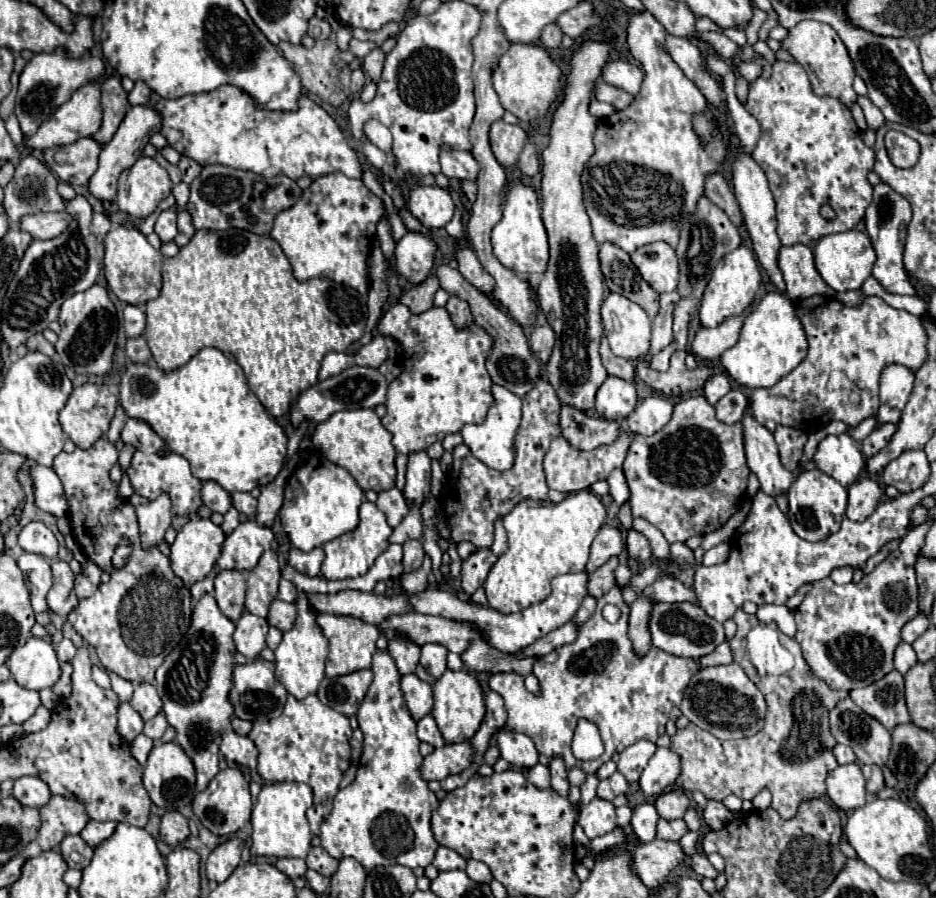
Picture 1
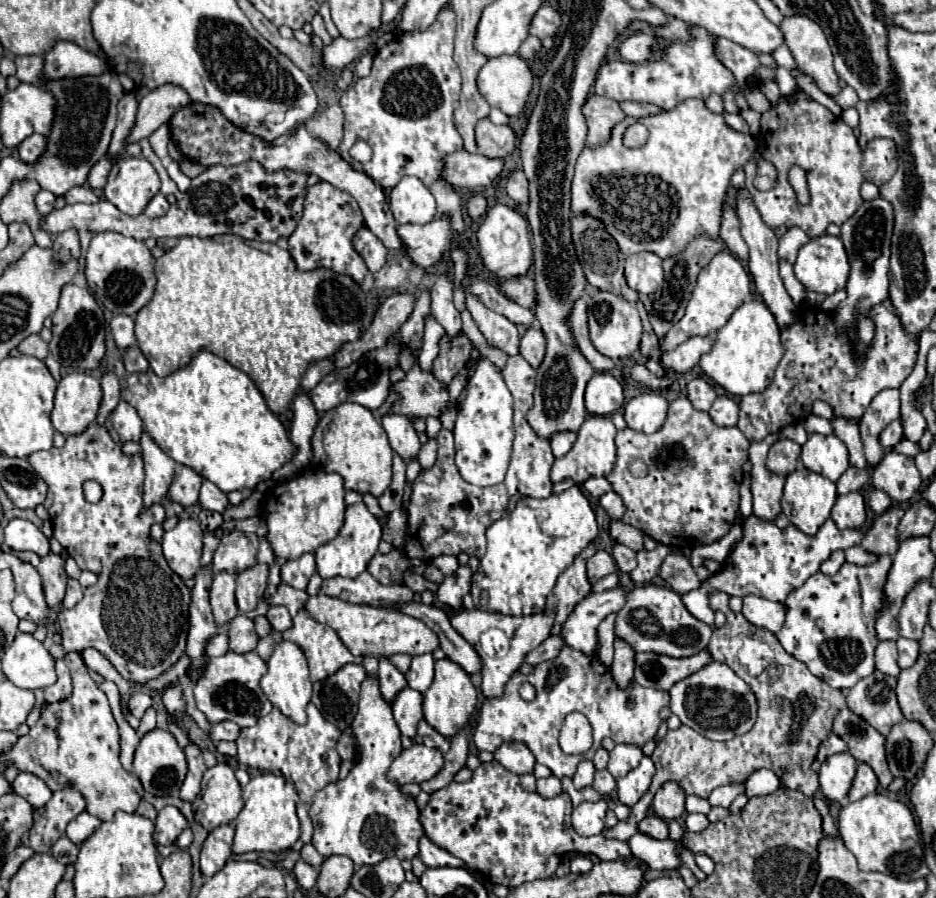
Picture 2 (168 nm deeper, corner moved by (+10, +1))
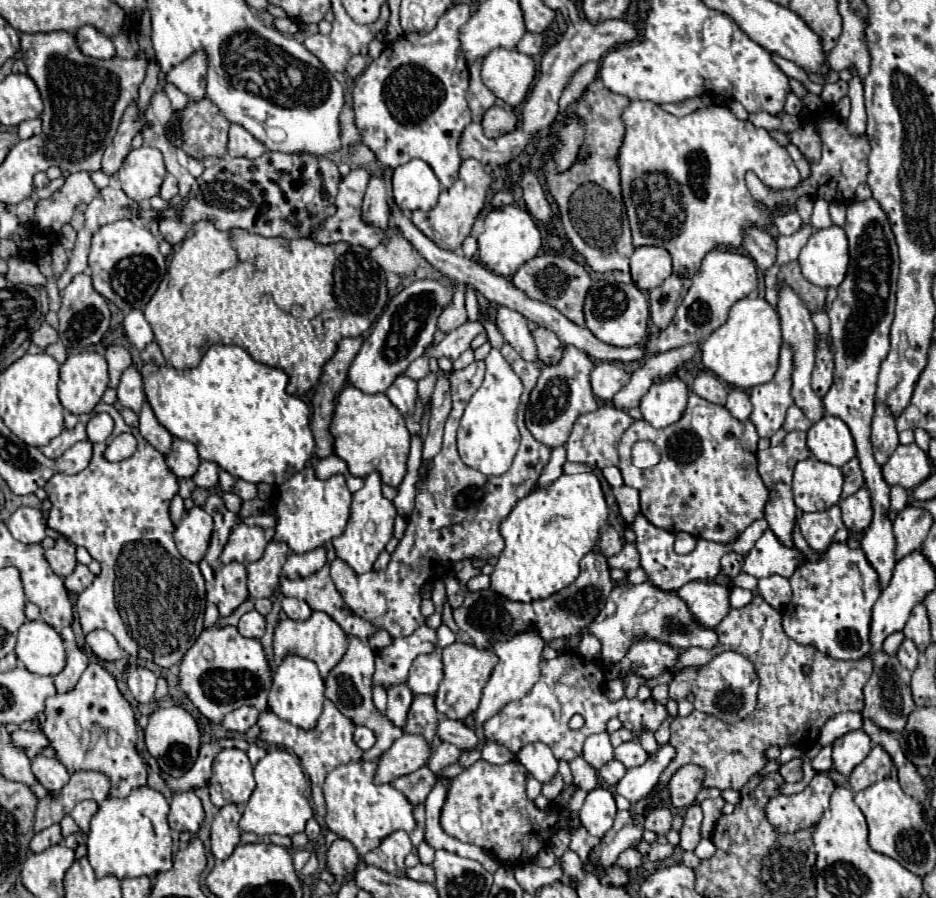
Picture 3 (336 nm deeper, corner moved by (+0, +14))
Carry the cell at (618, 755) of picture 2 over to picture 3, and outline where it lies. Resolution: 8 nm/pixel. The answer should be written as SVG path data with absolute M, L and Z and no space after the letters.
M631 739L631 741L627 741L615 749L615 759L621 761L627 769L639 767L647 761L647 751L641 747L639 739Z

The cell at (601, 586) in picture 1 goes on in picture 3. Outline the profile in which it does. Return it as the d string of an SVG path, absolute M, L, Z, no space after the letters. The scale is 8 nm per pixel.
M607 527L599 539L599 551L605 557L615 557L621 551L621 547L623 547L623 541L621 541L619 533L613 527Z

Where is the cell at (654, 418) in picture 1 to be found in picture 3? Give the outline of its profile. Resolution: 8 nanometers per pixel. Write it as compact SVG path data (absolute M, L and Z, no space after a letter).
M673 377L667 381L653 383L651 389L641 399L641 413L647 423L653 427L667 427L681 419L681 413L687 405L687 385Z

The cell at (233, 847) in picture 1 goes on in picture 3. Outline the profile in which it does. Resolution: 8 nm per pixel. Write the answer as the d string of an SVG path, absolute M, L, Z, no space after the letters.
M225 805L215 815L211 823L211 851L215 859L227 859L239 845L239 819L241 813L237 805Z

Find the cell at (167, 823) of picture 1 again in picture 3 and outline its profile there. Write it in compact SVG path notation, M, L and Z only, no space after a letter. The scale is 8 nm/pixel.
M193 791L175 793L171 799L171 811L169 811L169 825L177 833L191 831L195 833L203 823L203 807L199 797Z

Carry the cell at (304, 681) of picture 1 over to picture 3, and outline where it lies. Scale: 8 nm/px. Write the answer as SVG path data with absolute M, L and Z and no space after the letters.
M287 655L273 675L273 687L269 691L269 707L281 719L287 719L297 727L309 729L317 723L317 717L321 715L321 707L325 701L323 691L325 691L325 685L323 685L317 665L305 657Z

